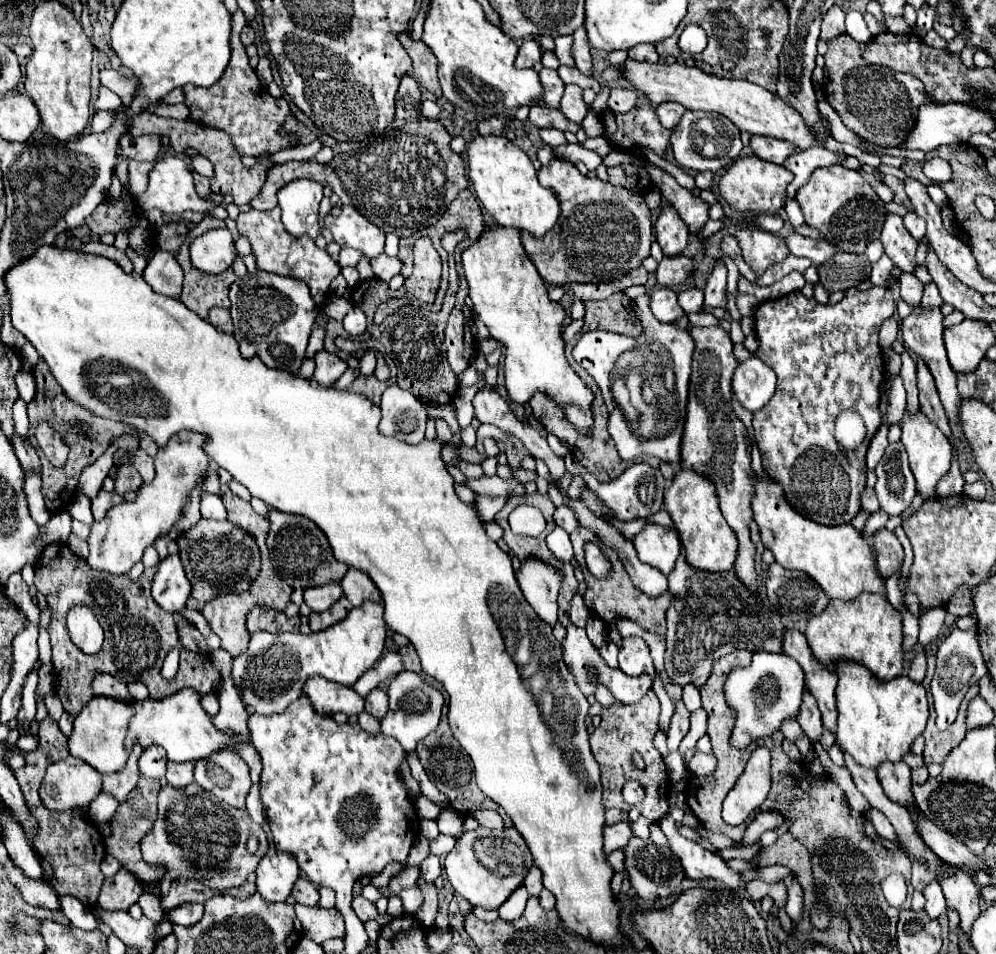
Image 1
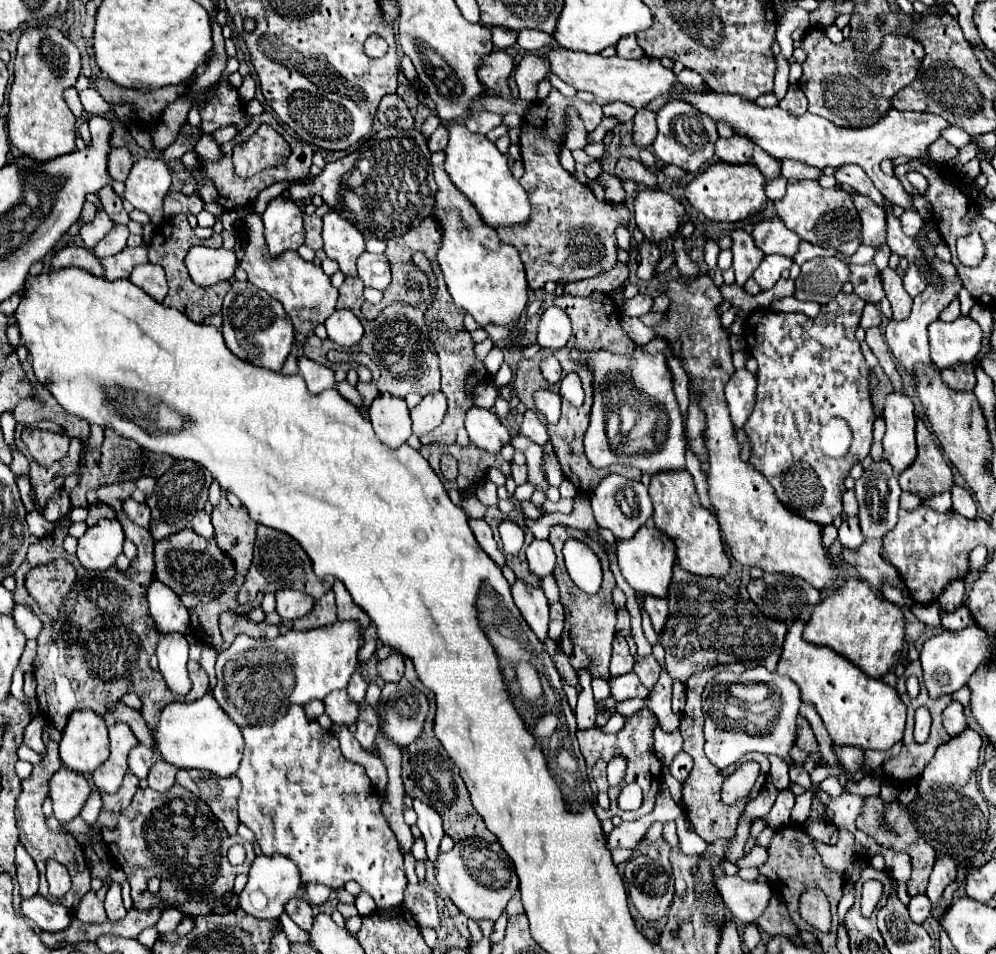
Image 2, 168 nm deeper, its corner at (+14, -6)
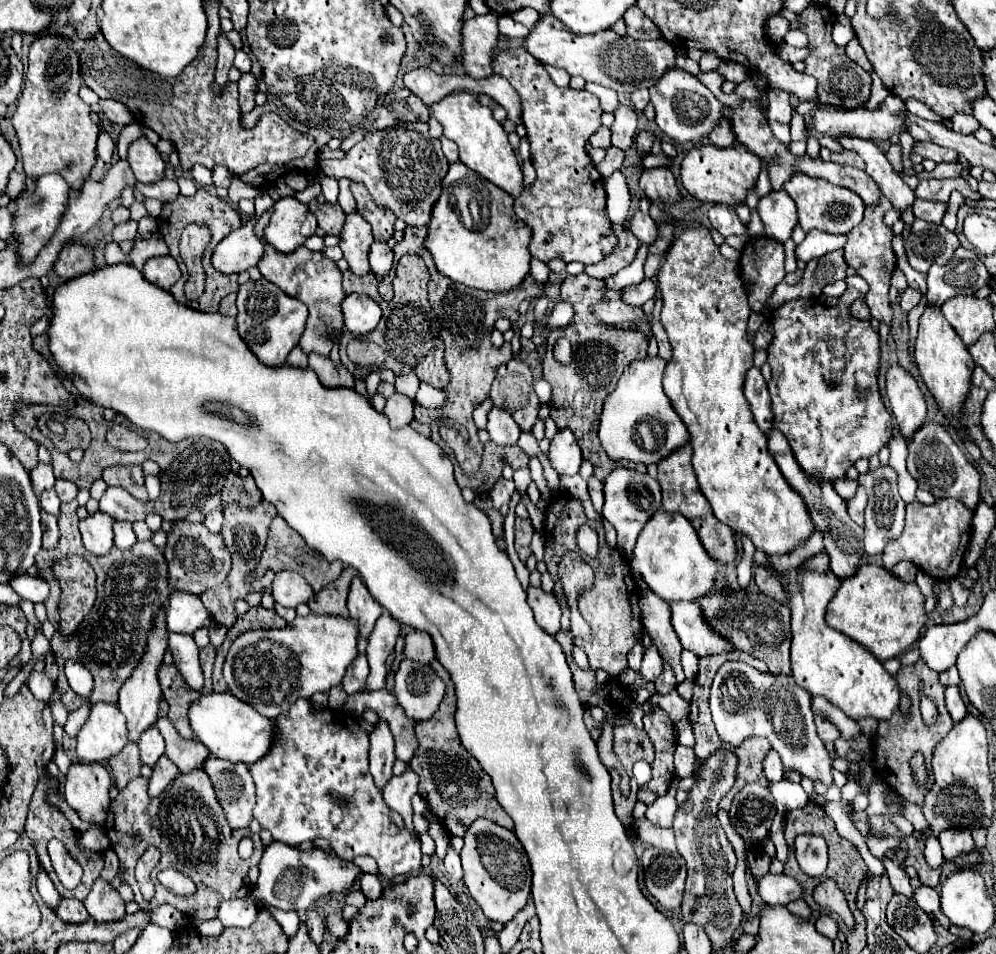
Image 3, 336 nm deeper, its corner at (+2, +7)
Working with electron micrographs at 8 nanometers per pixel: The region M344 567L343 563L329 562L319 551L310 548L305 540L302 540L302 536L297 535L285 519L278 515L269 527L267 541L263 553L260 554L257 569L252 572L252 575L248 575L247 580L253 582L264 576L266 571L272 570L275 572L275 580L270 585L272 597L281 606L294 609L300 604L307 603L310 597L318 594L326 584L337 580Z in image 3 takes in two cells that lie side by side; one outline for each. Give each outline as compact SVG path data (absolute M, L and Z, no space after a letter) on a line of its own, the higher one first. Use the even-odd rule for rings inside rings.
M278 515L272 520L269 527L267 541L263 553L260 554L257 569L252 572L252 575L248 575L247 580L253 582L255 579L264 576L268 570L275 573L293 571L298 572L307 581L314 594L318 594L326 584L337 580L344 567L343 563L338 561L329 562L319 551L310 548L305 540L302 540L302 536L297 535L297 532L294 532L293 528L290 528L289 524L285 522L285 519Z
M282 571L275 573L275 580L270 585L275 602L285 608L296 608L307 603L314 592L307 581L298 572Z

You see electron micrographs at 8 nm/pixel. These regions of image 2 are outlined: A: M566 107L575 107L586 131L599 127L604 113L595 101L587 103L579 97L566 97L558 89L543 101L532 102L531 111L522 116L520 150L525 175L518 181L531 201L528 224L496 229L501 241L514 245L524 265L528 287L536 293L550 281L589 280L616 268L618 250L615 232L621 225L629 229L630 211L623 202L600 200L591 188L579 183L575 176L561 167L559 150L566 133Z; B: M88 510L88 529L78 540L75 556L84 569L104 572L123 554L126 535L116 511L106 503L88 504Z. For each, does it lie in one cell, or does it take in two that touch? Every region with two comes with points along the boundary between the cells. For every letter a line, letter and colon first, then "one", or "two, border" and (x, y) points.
A: one
B: two, border (115, 518), (101, 517), (88, 526)

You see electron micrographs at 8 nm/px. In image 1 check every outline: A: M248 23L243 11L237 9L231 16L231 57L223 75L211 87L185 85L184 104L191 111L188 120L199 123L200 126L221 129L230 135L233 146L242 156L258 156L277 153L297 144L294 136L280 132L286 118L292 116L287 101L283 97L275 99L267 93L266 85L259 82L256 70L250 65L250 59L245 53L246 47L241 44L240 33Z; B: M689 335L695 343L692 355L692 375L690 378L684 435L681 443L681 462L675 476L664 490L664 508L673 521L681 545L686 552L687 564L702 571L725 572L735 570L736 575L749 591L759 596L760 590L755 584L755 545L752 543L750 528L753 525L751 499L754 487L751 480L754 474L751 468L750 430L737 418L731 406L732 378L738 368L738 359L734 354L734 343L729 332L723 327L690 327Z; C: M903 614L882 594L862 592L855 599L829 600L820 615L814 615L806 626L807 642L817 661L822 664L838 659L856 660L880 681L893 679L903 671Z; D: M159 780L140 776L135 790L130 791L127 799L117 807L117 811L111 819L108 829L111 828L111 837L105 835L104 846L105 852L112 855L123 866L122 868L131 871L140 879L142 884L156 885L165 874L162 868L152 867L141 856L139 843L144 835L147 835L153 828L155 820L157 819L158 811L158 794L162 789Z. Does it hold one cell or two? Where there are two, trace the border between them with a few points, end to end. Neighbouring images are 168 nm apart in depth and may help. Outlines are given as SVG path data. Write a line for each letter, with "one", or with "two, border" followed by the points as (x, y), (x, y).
A: one
B: two, border (678, 467), (695, 470), (714, 485), (720, 513), (736, 536), (737, 553), (734, 569)
C: one
D: one

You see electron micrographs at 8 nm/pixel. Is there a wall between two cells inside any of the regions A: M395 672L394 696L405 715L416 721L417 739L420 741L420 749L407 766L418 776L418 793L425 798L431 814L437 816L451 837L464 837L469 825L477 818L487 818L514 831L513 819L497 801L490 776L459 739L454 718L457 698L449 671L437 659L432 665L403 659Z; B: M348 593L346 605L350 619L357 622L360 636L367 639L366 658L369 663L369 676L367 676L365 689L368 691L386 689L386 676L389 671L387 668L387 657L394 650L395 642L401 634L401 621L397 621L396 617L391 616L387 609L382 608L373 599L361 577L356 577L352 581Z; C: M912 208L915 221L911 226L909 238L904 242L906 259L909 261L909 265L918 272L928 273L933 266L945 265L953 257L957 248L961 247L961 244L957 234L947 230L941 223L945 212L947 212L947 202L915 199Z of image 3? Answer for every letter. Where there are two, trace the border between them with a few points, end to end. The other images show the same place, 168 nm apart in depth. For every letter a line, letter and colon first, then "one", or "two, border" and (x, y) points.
A: two, border (431, 665), (432, 670), (445, 685), (445, 693), (438, 708), (429, 717), (416, 723)
B: two, border (384, 609), (374, 623), (368, 638)
C: two, border (915, 217), (928, 221), (940, 223)

